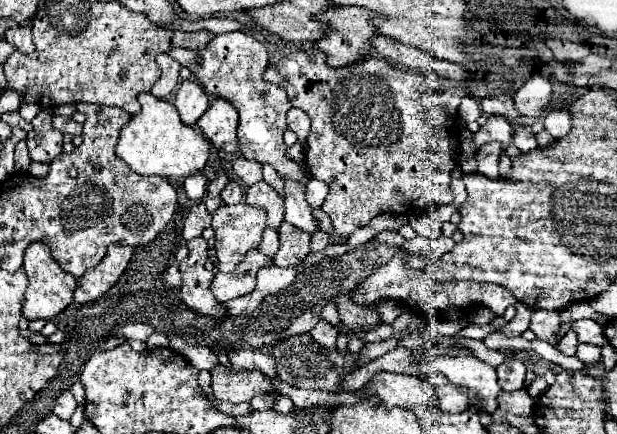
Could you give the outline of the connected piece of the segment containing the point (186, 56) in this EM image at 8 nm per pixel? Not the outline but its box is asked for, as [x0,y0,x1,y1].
[170,33,308,181]

